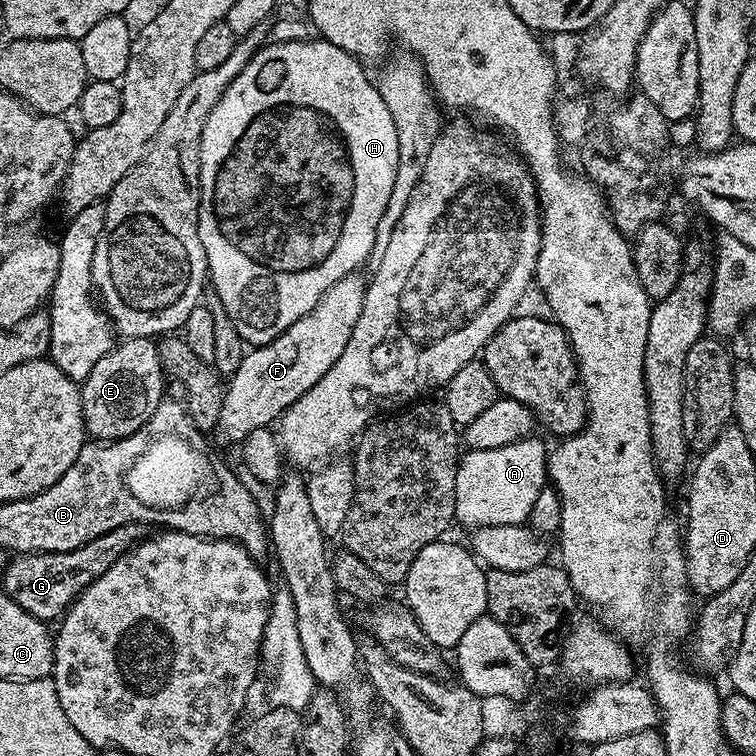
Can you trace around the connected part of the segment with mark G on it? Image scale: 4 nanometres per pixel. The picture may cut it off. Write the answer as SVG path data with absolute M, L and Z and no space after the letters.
M133 522L126 526L114 526L106 534L98 534L81 548L69 552L25 552L11 557L12 561L4 568L2 590L22 610L34 614L34 618L45 622L56 622L68 611L72 601L118 562L126 553L133 551L145 539L146 528L143 523Z

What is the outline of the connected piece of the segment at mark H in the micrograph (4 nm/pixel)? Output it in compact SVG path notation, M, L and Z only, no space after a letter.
M323 38L269 42L254 54L250 63L242 70L242 74L238 74L238 78L234 78L234 82L230 82L230 86L226 86L226 90L222 94L218 106L214 106L214 110L210 110L210 118L206 118L206 130L202 130L202 146L200 147L198 234L202 238L202 246L206 250L211 287L218 294L218 298L222 298L222 306L226 306L227 313L234 320L238 334L249 345L259 346L261 344L268 344L274 338L278 338L278 334L282 334L287 328L294 326L294 322L298 322L298 318L302 318L307 312L314 310L314 306L322 298L322 294L326 294L334 286L334 282L338 282L344 276L349 276L352 272L363 269L363 264L367 262L368 255L371 254L372 247L376 244L376 235L379 234L380 228L382 229L382 225L384 224L386 202L390 202L390 190L394 190L394 176L398 174L398 130L394 130L394 118L390 114L390 110L386 110L386 102L382 102L382 94L379 87L374 83L373 77L371 80L364 73L363 67L365 68L365 65L357 57L350 55L346 50L334 46L329 40Z

